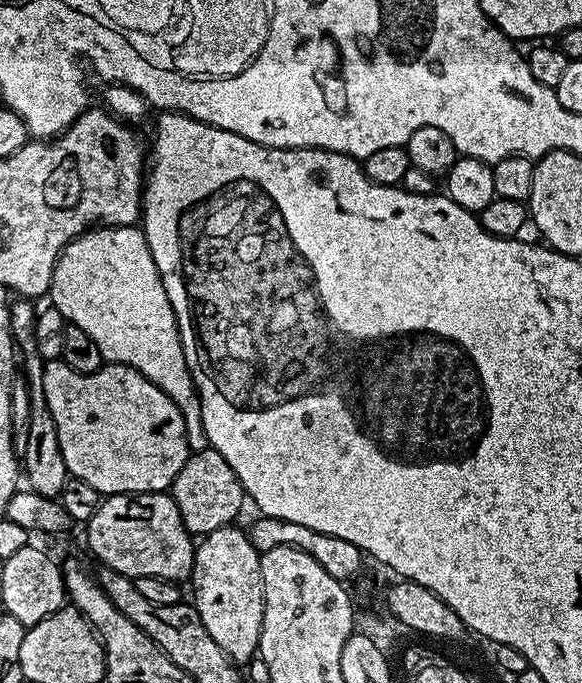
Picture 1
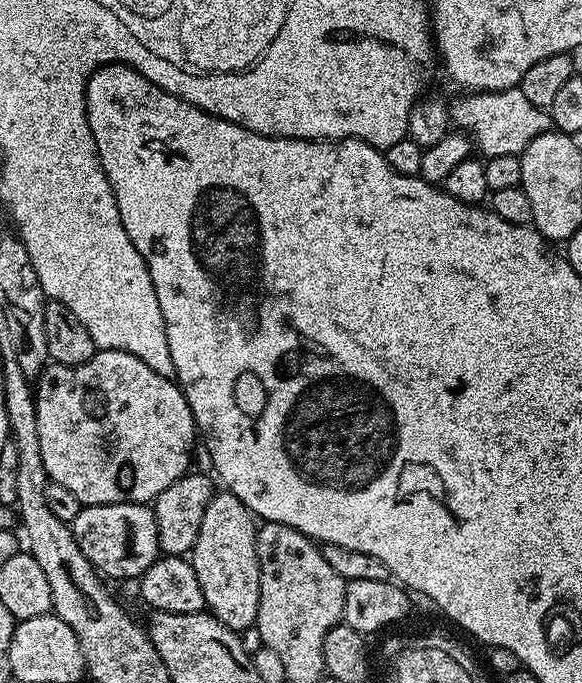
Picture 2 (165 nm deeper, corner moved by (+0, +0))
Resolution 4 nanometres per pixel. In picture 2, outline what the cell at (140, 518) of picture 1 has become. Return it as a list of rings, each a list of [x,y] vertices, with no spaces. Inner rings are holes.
[[[90,504],[81,507],[70,527],[78,542],[78,550],[86,554],[88,561],[105,578],[111,578],[111,576],[116,580],[128,580],[131,576],[139,578],[162,555],[158,542],[156,514],[148,504]]]

